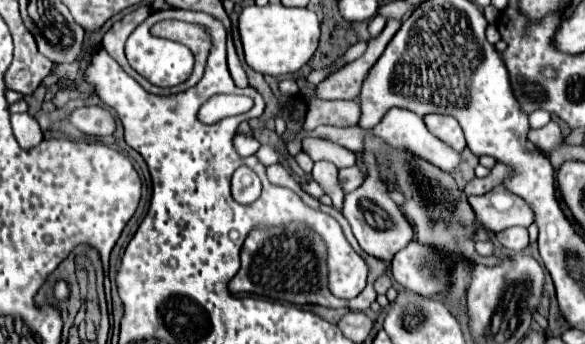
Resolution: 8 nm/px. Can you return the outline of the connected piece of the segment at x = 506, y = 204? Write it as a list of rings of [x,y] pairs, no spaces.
[[[496,187],[484,195],[470,195],[468,203],[476,219],[492,233],[508,227],[528,227],[534,221],[530,207],[506,187]]]

